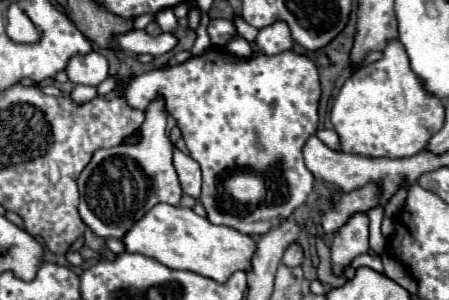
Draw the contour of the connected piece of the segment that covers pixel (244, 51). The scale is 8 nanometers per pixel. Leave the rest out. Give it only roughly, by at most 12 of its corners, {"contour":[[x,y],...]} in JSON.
{"contour":[[239,33],[227,43],[237,57],[253,55],[249,43]]}

